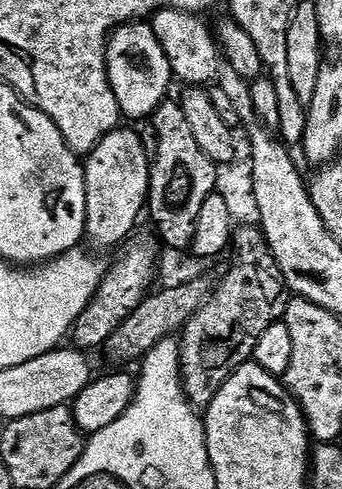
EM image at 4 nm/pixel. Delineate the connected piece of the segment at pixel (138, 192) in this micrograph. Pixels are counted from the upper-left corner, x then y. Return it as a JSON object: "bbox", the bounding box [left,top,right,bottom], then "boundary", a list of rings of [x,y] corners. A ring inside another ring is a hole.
{"bbox":[83,128,151,248],"boundary":[[[118,128],[112,130],[107,136],[103,136],[103,140],[99,140],[97,147],[89,153],[84,159],[83,165],[85,167],[85,195],[87,196],[87,212],[85,213],[85,233],[88,241],[93,241],[97,246],[114,246],[114,248],[120,247],[122,243],[128,239],[129,235],[134,233],[138,229],[141,214],[143,218],[143,211],[146,209],[149,200],[149,164],[151,161],[150,151],[147,149],[147,142],[140,138],[133,130],[124,130],[124,128]]]}

